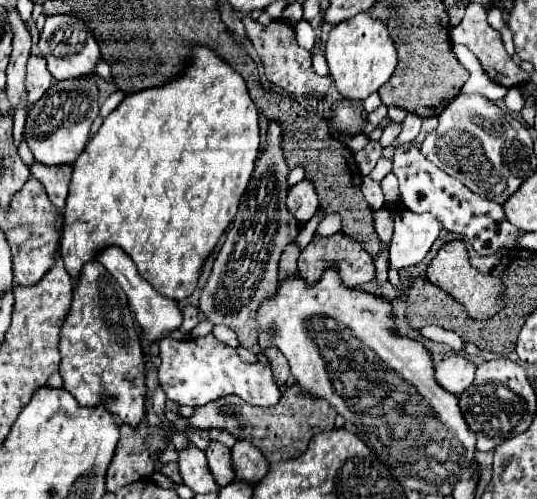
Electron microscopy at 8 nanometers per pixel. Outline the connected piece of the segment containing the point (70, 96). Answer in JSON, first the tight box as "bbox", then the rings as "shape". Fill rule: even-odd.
{"bbox":[23,77,99,165],"shape":[[[85,77],[53,83],[49,91],[45,91],[45,95],[31,107],[23,131],[23,137],[29,149],[33,151],[37,163],[73,165],[77,161],[77,157],[85,151],[91,125],[99,115],[97,99],[99,99],[97,87],[89,83]]]}

